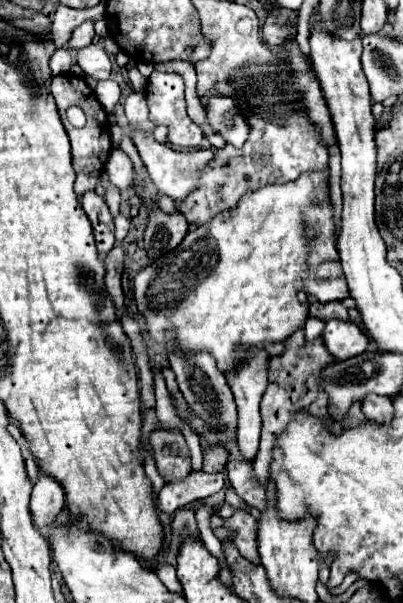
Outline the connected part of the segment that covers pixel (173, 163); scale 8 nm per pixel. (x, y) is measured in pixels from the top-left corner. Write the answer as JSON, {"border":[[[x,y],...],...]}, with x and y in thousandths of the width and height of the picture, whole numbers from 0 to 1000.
{"border":[[[355,217],[335,221],[330,237],[340,240],[345,257],[350,257],[350,264],[355,264],[360,277],[365,277],[365,284],[370,284],[385,310],[400,320],[419,323],[429,333],[459,330],[469,323],[474,310],[484,310],[484,297],[496,290],[496,277],[531,262],[531,254],[524,247],[496,249],[481,254],[424,250],[419,244],[404,244],[400,237],[390,237],[380,231],[380,224],[355,221]]]}

